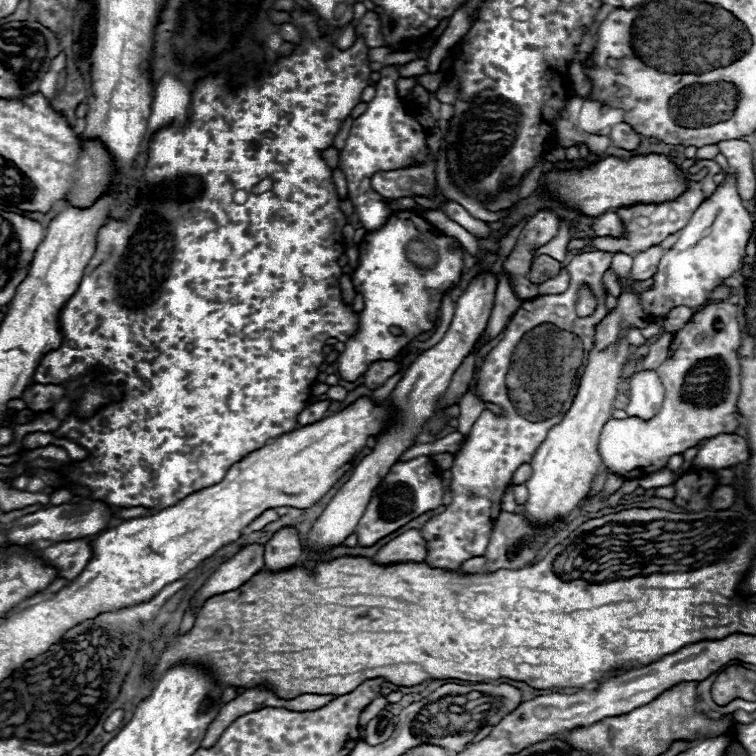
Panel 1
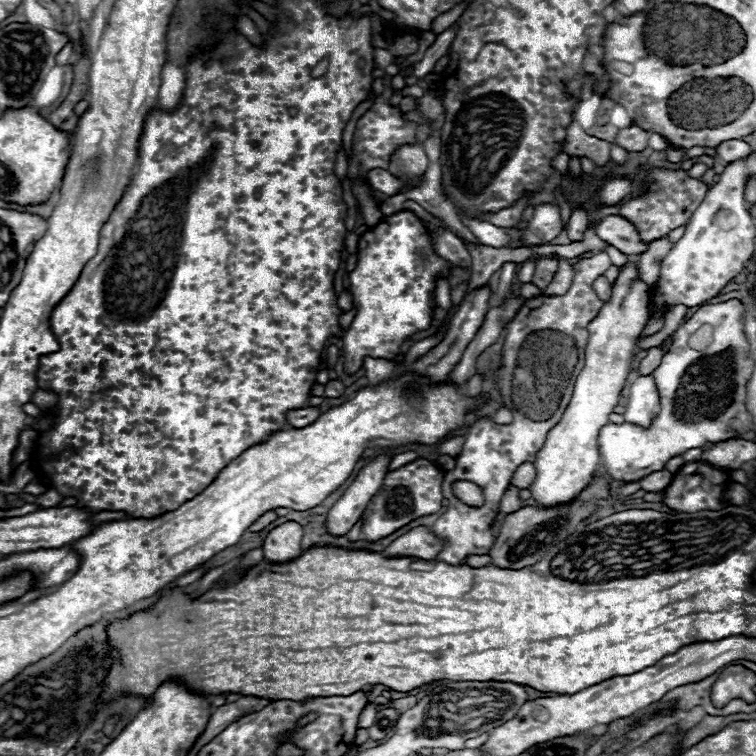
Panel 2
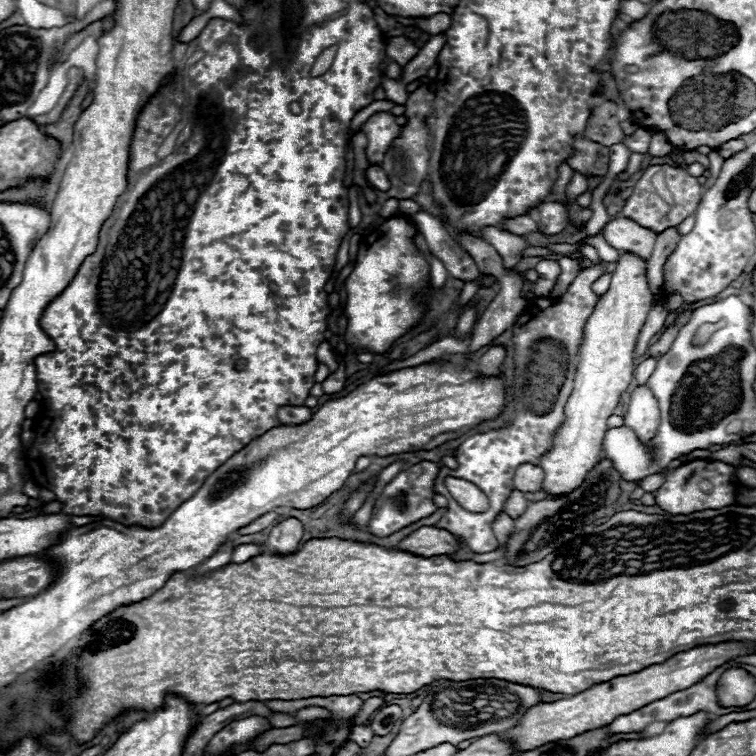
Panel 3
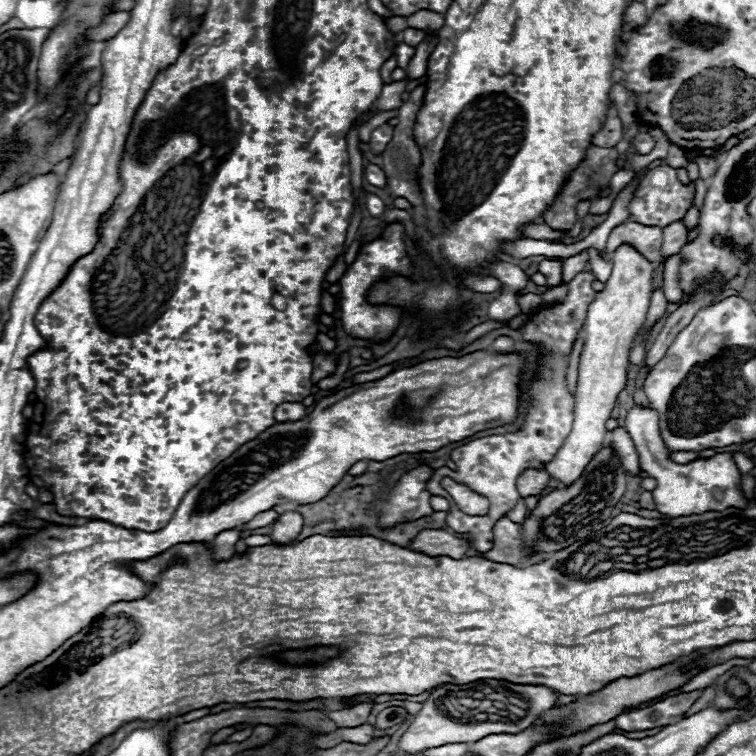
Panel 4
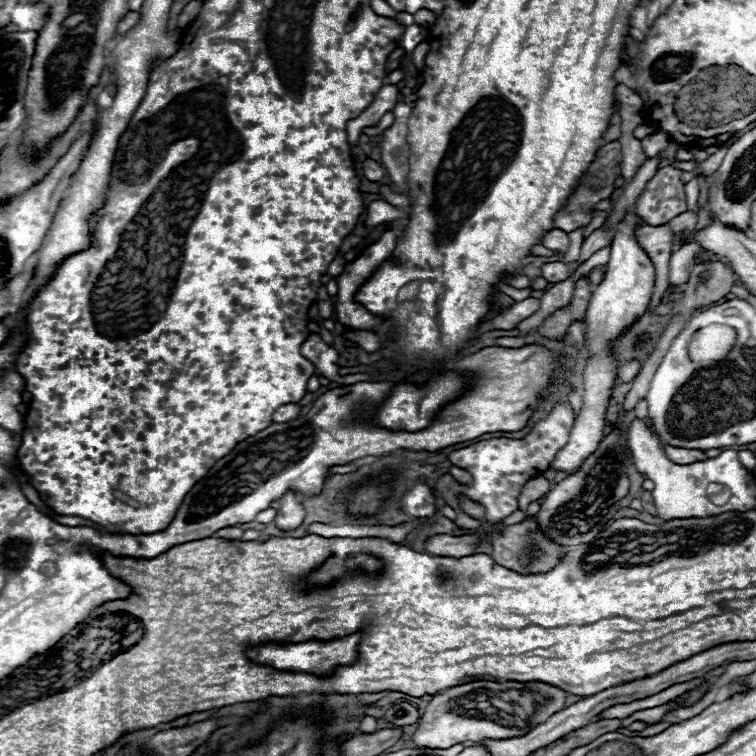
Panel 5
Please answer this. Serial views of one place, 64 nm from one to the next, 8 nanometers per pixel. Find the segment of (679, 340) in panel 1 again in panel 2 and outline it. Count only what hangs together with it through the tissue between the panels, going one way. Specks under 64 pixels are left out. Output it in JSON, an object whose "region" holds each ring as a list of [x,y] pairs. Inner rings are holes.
{"region":[[[740,300],[700,306],[700,310],[676,330],[668,352],[652,372],[662,406],[654,422],[648,428],[630,422],[608,422],[600,430],[598,450],[606,472],[620,482],[640,480],[662,470],[670,458],[680,456],[690,448],[704,448],[708,442],[738,438],[748,432],[752,420],[746,412],[744,400],[750,370],[752,360],[748,356]],[[704,324],[714,328],[712,342],[704,350],[694,350],[688,346],[688,338]]]}

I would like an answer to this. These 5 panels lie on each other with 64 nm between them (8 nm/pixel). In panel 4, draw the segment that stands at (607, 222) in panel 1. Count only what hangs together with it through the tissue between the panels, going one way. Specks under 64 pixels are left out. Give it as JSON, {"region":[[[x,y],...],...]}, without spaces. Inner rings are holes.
{"region":[[[626,220],[610,232],[606,250],[614,252],[620,244],[630,244],[646,260],[660,262],[660,252],[658,250],[660,250],[660,244],[662,244],[662,230],[654,228],[654,226],[642,226],[634,220]]]}

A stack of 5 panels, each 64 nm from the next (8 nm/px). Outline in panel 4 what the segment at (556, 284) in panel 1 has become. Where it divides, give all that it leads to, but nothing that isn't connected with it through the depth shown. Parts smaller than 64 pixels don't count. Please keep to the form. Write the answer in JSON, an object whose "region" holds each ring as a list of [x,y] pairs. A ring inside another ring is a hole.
{"region":[[[586,250],[580,252],[578,256],[572,256],[572,258],[566,258],[562,260],[562,282],[570,282],[576,274],[580,274],[588,264],[588,254]]]}

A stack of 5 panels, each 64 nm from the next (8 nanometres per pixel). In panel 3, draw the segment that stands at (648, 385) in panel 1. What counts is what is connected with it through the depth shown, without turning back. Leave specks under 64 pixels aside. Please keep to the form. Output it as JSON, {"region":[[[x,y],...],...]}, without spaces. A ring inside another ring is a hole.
{"region":[[[636,386],[630,396],[628,410],[624,414],[624,426],[630,426],[642,442],[648,442],[660,424],[660,410],[658,400],[654,398],[652,390],[644,386]]]}

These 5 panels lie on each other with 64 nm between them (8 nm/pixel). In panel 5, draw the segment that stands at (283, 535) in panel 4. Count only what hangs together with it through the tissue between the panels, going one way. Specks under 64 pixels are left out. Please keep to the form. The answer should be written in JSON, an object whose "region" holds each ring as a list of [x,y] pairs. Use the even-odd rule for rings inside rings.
{"region":[[[288,492],[280,500],[280,510],[278,510],[276,518],[274,518],[274,526],[278,530],[296,530],[302,524],[306,512],[304,512],[302,504],[298,502],[298,498],[300,498],[298,494]]]}

